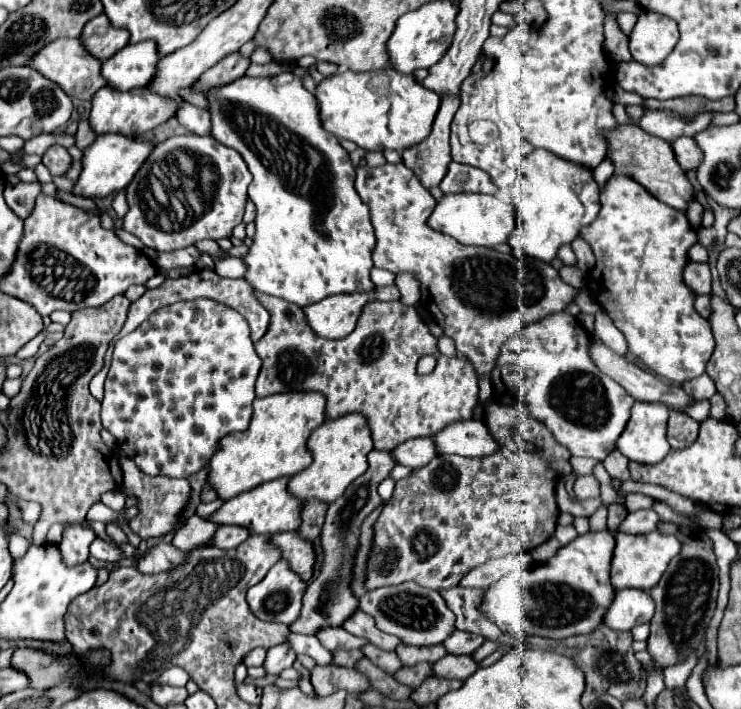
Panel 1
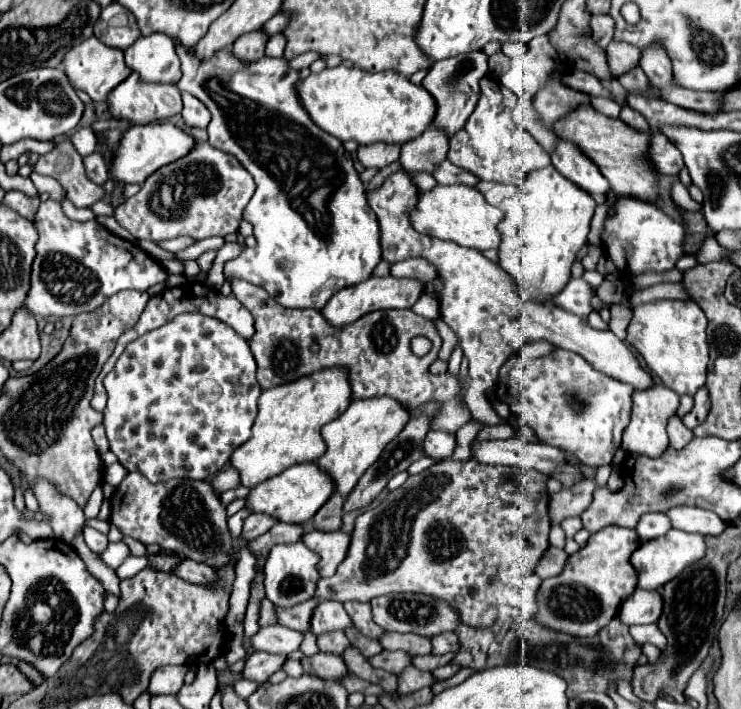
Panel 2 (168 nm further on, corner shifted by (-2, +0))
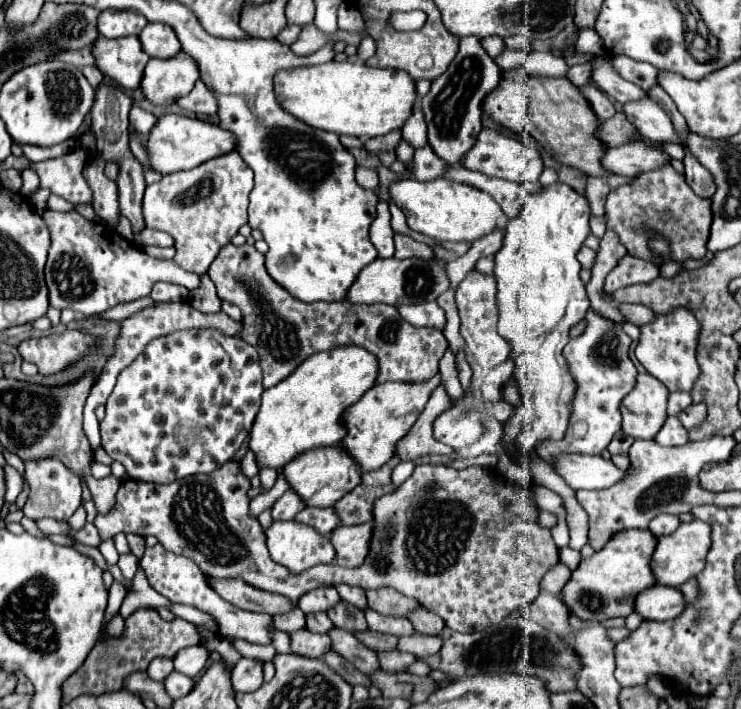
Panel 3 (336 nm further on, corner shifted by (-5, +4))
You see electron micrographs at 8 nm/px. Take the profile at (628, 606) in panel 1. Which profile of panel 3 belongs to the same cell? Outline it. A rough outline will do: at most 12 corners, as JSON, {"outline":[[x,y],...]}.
{"outline":[[658,583],[636,597],[644,619],[674,619],[684,611],[676,587]]}

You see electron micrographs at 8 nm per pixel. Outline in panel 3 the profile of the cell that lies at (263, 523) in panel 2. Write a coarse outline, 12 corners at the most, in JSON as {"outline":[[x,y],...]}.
{"outline":[[294,491],[272,505],[272,519],[294,519],[306,505]]}

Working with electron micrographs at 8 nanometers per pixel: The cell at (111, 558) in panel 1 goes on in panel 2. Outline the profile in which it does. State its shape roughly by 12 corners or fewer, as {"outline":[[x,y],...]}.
{"outline":[[85,527],[85,543],[93,553],[105,551],[107,535]]}

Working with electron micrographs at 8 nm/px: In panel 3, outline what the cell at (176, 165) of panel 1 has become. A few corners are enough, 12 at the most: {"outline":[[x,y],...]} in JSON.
{"outline":[[236,151],[144,191],[174,263],[206,273],[248,223],[252,169]]}

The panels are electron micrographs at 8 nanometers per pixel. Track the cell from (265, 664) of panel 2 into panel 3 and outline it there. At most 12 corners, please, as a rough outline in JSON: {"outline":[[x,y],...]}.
{"outline":[[240,659],[232,669],[234,691],[256,691],[262,661]]}

